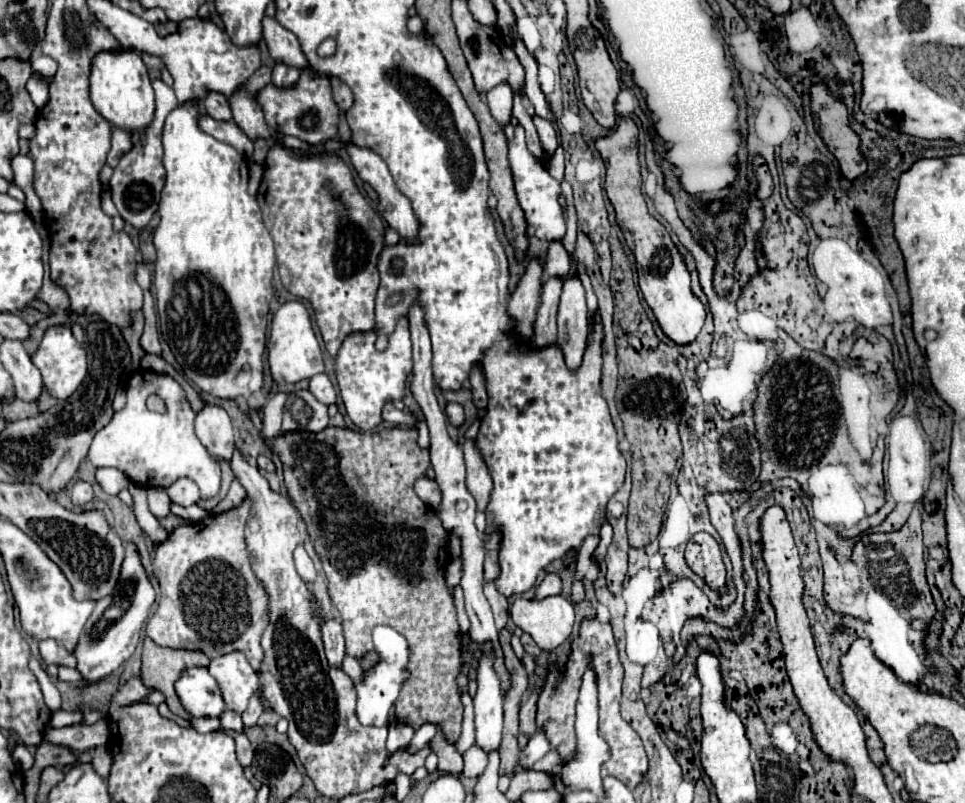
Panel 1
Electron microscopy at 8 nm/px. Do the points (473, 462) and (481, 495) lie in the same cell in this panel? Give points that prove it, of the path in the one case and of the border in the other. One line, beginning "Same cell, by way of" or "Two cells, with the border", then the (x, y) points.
Same cell, by way of (472, 479)

